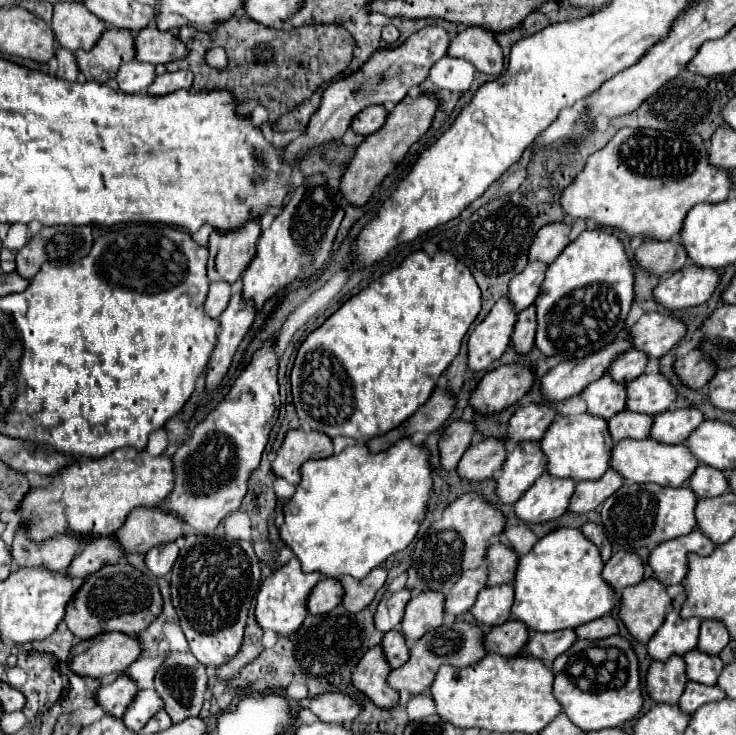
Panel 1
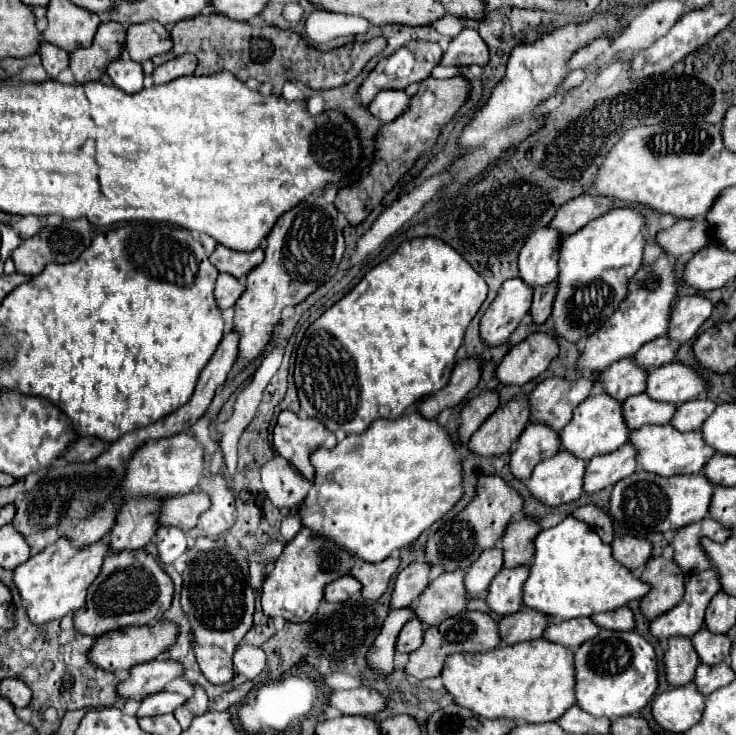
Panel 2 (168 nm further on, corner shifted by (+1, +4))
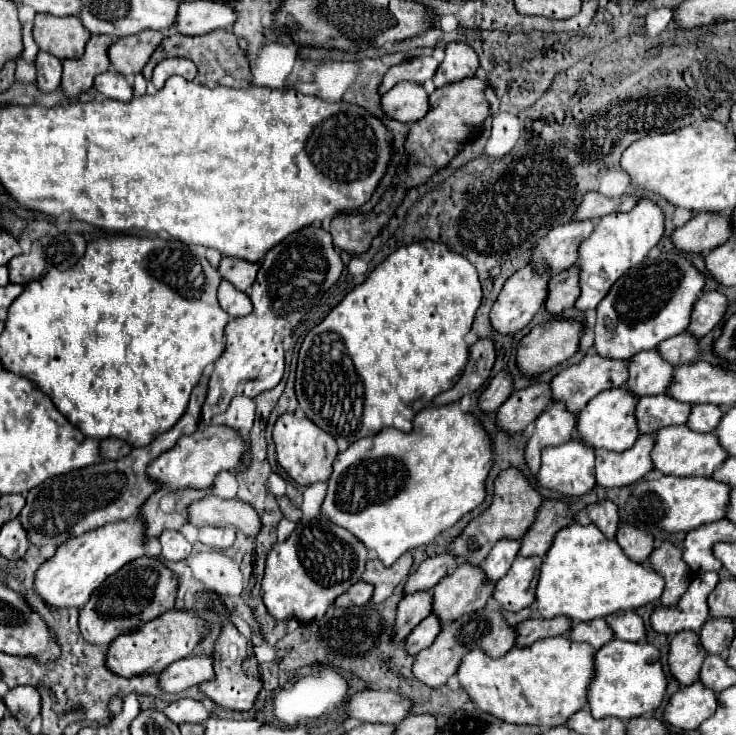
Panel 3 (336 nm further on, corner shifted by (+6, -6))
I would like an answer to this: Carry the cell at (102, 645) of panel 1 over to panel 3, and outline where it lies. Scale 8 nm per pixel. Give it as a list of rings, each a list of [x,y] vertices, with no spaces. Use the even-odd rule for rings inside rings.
[[[170,608],[162,616],[150,620],[148,624],[132,632],[120,634],[108,646],[106,666],[126,678],[132,678],[138,674],[160,674],[170,662],[176,662],[180,658],[194,654],[194,648],[208,636],[208,632],[210,632],[210,624],[204,618],[200,618],[192,608],[190,610]]]

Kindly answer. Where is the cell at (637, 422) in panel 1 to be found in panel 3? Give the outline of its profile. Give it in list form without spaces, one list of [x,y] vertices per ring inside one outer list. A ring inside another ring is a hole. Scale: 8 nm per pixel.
[[[668,394],[640,398],[638,406],[636,406],[636,418],[638,418],[640,434],[658,432],[664,426],[686,424],[690,410],[692,410],[692,404],[674,400]]]

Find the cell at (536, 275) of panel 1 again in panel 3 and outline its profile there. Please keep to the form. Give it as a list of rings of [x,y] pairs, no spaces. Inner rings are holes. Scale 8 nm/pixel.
[[[576,220],[556,226],[534,248],[532,262],[538,270],[544,270],[544,264],[548,262],[552,274],[574,266],[578,262],[578,248],[594,232],[594,226],[594,220]]]

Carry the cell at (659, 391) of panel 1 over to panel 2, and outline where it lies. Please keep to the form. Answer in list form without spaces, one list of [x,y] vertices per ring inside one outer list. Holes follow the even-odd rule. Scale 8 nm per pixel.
[[[669,362],[647,374],[645,394],[657,402],[683,404],[697,398],[705,390],[707,384],[697,376],[697,372],[679,362]]]

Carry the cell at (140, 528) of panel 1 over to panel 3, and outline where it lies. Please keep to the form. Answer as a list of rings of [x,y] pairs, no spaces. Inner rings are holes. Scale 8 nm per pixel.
[[[208,494],[202,502],[190,506],[190,524],[196,526],[234,526],[246,536],[258,536],[260,516],[252,504],[242,500],[224,500]]]

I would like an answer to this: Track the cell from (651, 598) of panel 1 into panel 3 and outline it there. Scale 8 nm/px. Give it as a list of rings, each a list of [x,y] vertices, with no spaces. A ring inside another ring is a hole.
[[[668,540],[662,542],[650,554],[650,566],[656,568],[666,580],[666,588],[660,602],[666,602],[672,606],[690,586],[690,572],[686,562],[682,560],[682,548]]]

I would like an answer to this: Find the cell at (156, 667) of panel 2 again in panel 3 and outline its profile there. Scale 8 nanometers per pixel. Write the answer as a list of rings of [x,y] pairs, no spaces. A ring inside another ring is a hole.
[[[188,656],[172,662],[160,674],[160,686],[164,692],[182,692],[190,686],[214,680],[214,658],[212,656]]]

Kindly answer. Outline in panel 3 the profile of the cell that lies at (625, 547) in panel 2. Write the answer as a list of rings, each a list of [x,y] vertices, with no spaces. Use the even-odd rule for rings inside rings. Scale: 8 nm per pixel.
[[[622,524],[616,534],[616,542],[622,546],[622,550],[626,550],[628,558],[640,562],[644,562],[654,550],[654,536],[650,532],[640,530],[634,524]]]

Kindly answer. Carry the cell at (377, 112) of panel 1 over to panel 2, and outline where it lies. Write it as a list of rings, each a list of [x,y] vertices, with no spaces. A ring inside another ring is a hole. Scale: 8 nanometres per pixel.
[[[383,90],[369,104],[369,112],[377,120],[381,120],[381,122],[391,122],[391,120],[395,120],[407,108],[409,100],[411,100],[411,96],[405,94],[405,92],[399,92],[399,90]]]

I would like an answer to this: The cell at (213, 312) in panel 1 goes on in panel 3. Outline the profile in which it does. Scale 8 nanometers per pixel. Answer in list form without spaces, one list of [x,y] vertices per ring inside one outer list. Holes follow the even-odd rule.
[[[222,280],[218,290],[218,302],[222,310],[226,310],[232,318],[240,318],[252,312],[252,302],[246,292],[236,290],[228,280]]]

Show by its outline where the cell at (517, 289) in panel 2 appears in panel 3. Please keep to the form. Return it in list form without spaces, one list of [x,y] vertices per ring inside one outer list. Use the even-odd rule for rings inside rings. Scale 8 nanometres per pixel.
[[[526,264],[524,268],[520,268],[512,278],[506,280],[492,312],[490,312],[490,320],[496,332],[500,334],[514,334],[520,332],[524,326],[530,324],[530,320],[534,318],[534,314],[544,306],[546,296],[548,296],[548,280],[550,280],[550,272],[536,272],[534,264]]]

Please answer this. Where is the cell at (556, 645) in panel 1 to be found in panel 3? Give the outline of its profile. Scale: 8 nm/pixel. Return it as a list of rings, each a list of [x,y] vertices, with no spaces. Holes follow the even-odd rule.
[[[596,618],[594,622],[578,622],[570,630],[570,638],[576,642],[588,642],[594,650],[600,650],[606,642],[614,638],[612,628],[606,624],[604,618]]]

